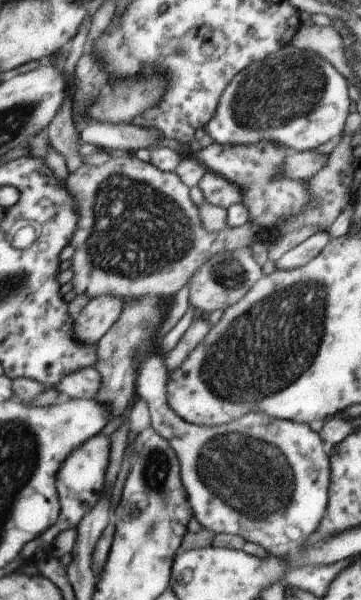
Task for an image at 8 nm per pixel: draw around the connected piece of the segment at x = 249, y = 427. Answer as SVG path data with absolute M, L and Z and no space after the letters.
M148 352L146 357L142 357L142 363L140 363L140 367L138 367L138 377L136 377L136 393L138 393L138 395L136 396L144 400L148 405L152 429L168 441L168 444L174 449L175 455L179 459L179 467L181 469L184 467L184 469L182 469L183 487L187 492L191 509L195 512L196 520L202 527L212 530L216 534L235 534L236 536L242 537L246 542L253 542L264 547L272 556L278 558L286 557L289 553L299 553L300 550L304 548L307 540L311 538L311 534L319 527L322 519L324 519L326 501L329 499L328 485L331 485L331 461L328 461L328 455L324 453L324 445L322 445L318 433L314 433L306 423L297 423L282 419L276 420L268 418L261 412L245 414L242 418L236 419L226 425L220 425L220 427L198 427L197 424L190 424L176 415L167 403L167 382L170 375L171 373L166 369L162 357L158 357L156 353Z

